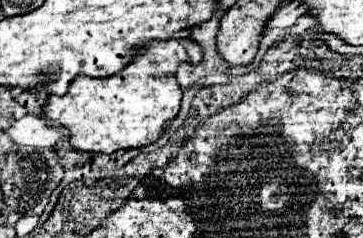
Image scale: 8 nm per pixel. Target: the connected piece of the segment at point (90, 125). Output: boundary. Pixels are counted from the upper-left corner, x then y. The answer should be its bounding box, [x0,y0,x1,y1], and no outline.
[42,39,202,153]

